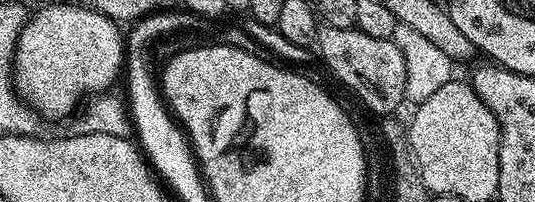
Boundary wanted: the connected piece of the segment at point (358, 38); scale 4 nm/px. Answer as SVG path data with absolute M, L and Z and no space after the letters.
M322 26L317 32L316 46L321 47L321 55L333 75L345 87L350 87L367 106L378 111L378 116L385 117L406 102L405 78L407 69L403 53L394 45L392 39L367 37L367 33L354 28L335 29Z

